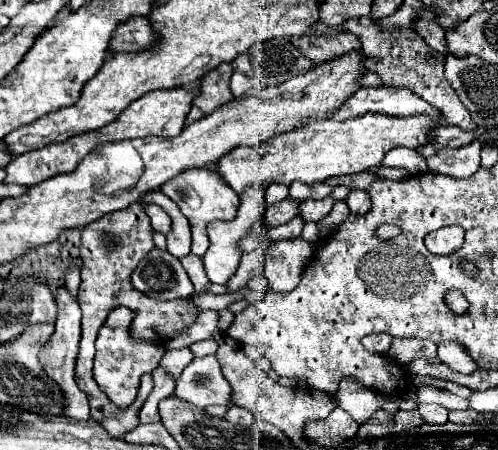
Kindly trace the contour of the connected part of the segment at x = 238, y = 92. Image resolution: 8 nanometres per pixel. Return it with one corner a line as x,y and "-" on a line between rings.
234,72
232,76
232,94
236,98
248,94
252,88
264,88
260,82
256,82
256,78
250,78
246,74
240,74
240,72

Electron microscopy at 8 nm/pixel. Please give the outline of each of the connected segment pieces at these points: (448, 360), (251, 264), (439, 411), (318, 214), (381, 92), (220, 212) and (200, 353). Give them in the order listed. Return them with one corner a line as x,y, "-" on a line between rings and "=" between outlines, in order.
444,342
438,346
438,358
452,368
454,372
462,372
462,374
472,374
478,370
478,364
466,354
464,348
460,348
460,344
456,342
=
254,250
254,252
248,252
248,254
242,254
240,256
240,266
236,270
236,274
228,280
226,284
226,292
232,294
232,292
238,292
240,288
244,288
250,278
258,272
264,270
264,250
=
420,404
418,412
426,424
444,424
448,422
448,410
438,404
=
322,198
322,200
304,200
300,202
300,214
304,216
306,222
320,222
324,216
330,214
332,206
334,206
334,198
=
378,86
378,88
360,88
356,94
352,94
340,108
336,108
328,120
344,122
360,118
368,112
380,112
388,116
414,116
414,114
428,114
432,118
440,118
438,110
412,94
404,88
392,88
392,86
=
192,168
186,170
186,174
178,174
176,178
170,178
164,188
160,188
162,194
172,198
182,214
190,220
192,226
192,254
202,256
208,250
208,236
206,236
206,226
208,222
214,220
234,220
238,206
240,206
240,196
214,172
208,168
=
202,340
202,342
194,342
190,346
190,352
194,358
204,358
204,356
210,356
214,354
218,348
218,344
214,340

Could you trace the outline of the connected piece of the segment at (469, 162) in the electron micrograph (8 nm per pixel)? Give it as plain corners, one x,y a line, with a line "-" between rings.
474,140
462,148
440,148
436,156
428,158
428,170
434,174
444,174
450,178
468,178
480,168
480,148
482,144

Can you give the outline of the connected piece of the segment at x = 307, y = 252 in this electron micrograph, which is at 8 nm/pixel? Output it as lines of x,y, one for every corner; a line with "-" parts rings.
288,238
272,242
266,248
266,278
270,290
290,292
298,286
304,266
314,256
314,246
304,238

